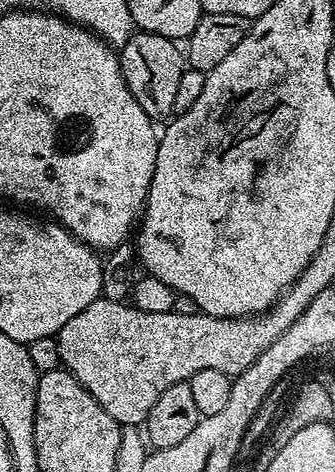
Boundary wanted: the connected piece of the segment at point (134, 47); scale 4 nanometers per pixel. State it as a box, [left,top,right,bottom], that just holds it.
[118,30,188,120]

